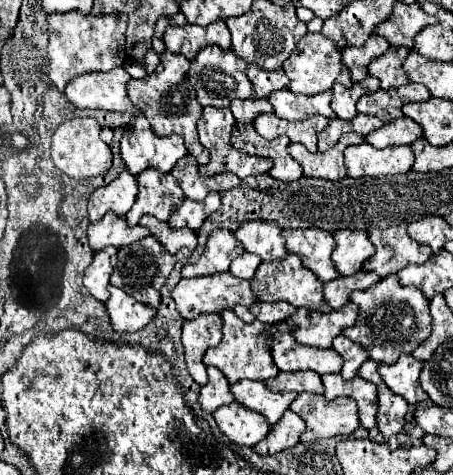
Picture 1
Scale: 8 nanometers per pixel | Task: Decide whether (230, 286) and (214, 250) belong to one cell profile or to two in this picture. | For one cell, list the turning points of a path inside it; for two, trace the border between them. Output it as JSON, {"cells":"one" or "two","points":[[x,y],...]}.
{"cells":"two","points":[[182,278],[204,277],[229,272]]}

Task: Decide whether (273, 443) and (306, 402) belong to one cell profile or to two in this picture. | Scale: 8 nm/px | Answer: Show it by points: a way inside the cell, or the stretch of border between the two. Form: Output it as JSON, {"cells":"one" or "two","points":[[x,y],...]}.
{"cells":"two","points":[[290,408],[291,411],[297,413],[306,423],[306,429],[300,436],[300,442]]}

